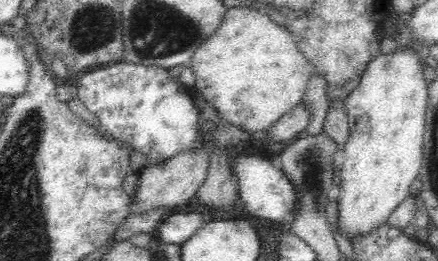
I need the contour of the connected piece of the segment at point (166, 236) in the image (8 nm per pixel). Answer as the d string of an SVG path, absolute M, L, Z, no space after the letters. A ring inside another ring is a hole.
M175 210L164 216L158 231L162 242L181 244L193 236L203 224L200 214Z

